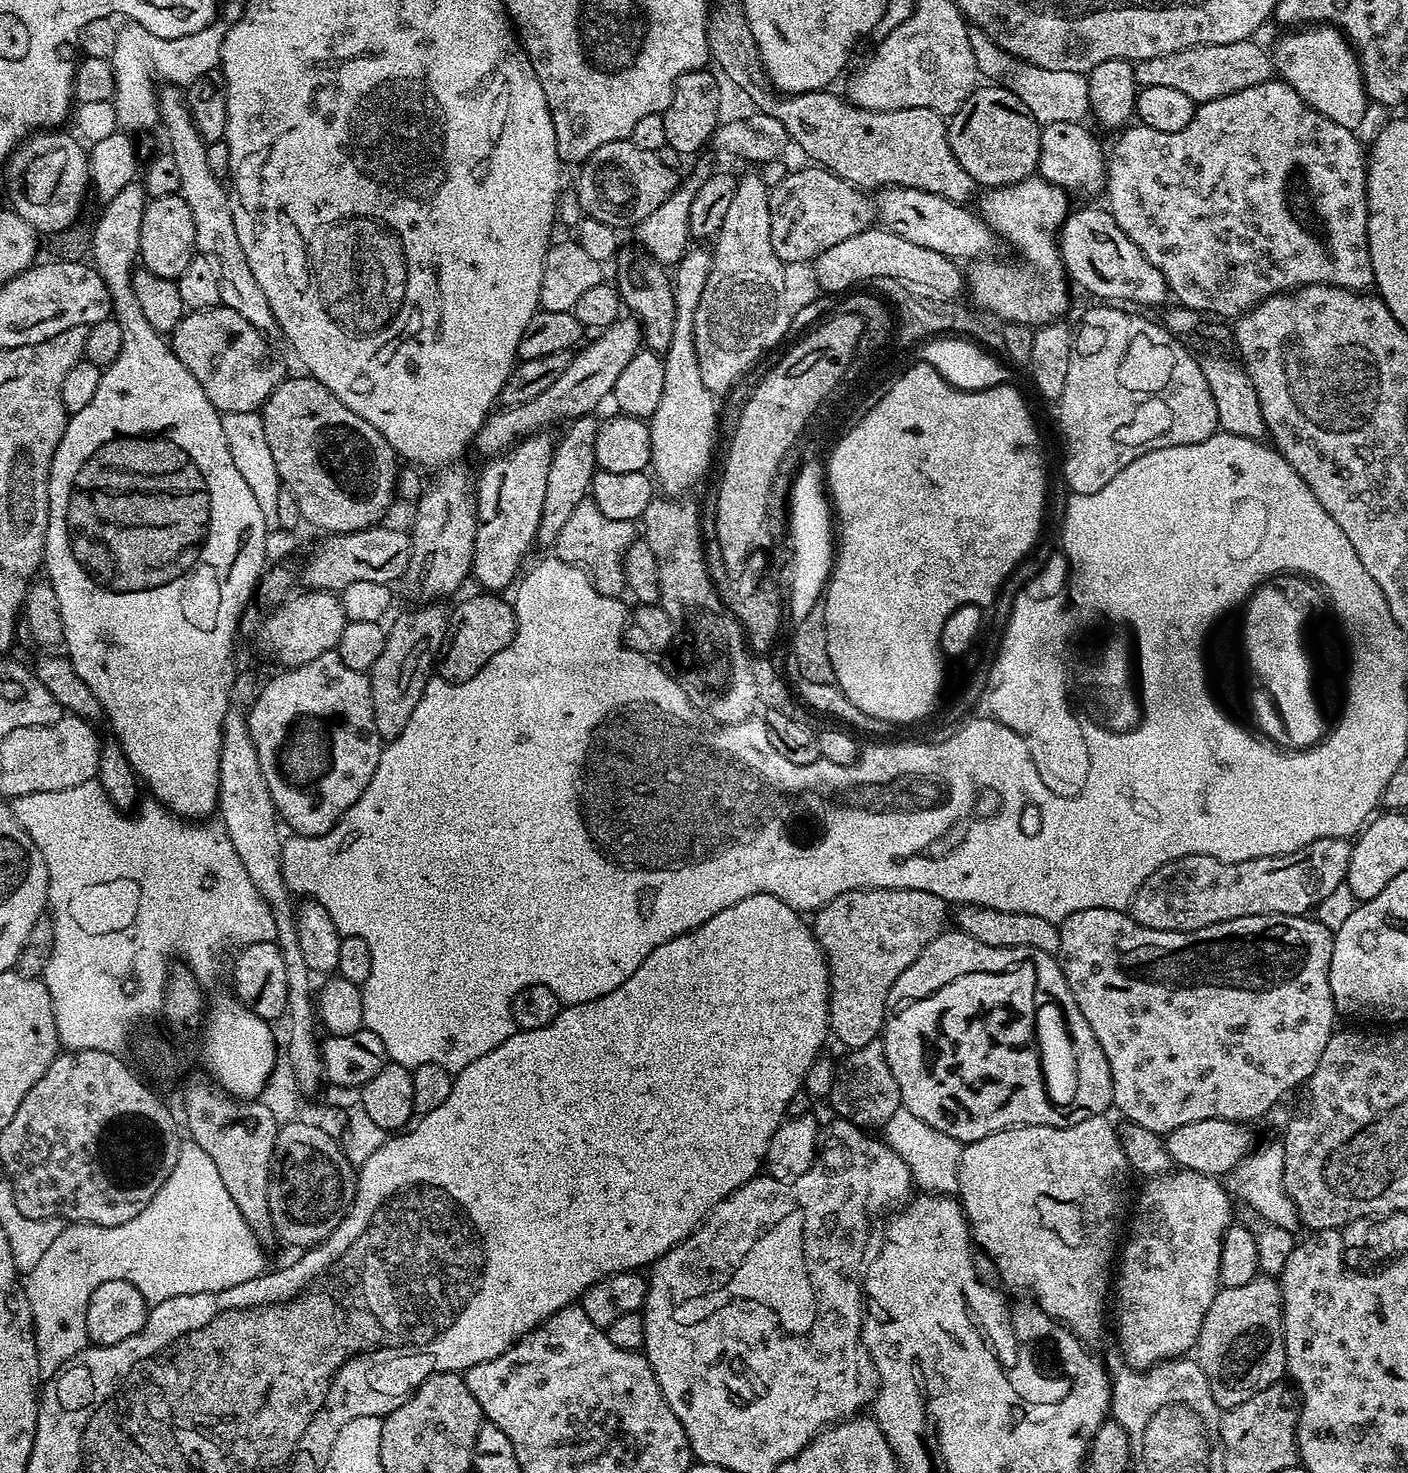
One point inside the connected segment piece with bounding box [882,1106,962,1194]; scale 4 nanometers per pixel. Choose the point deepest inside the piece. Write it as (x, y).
(932, 1157)

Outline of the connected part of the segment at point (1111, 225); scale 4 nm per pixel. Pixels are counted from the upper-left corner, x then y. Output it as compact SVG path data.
M1107 207L1069 211L1060 227L1058 243L1060 261L1064 263L1071 283L1081 284L1090 295L1100 299L1097 301L1140 306L1136 304L1160 304L1164 299L1169 299L1168 283L1166 278L1162 278L1158 266L1154 266L1154 262L1150 262L1150 258L1146 258L1146 254L1142 254L1130 238L1126 238Z

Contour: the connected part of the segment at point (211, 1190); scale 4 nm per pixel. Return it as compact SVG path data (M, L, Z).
M190 1138L185 1139L169 1176L137 1217L118 1226L69 1223L62 1234L54 1238L46 1254L42 1254L38 1266L26 1273L24 1292L32 1311L41 1377L50 1378L71 1356L89 1347L86 1306L90 1302L90 1294L94 1294L102 1282L130 1282L149 1305L161 1304L166 1302L166 1298L178 1298L182 1294L230 1290L230 1286L238 1286L242 1282L250 1282L255 1276L264 1275L264 1248L260 1244L263 1244L261 1237L255 1235L246 1218L238 1214L238 1206L234 1206L234 1198L230 1198L226 1191L214 1161L207 1156L206 1150L202 1150L202 1146Z

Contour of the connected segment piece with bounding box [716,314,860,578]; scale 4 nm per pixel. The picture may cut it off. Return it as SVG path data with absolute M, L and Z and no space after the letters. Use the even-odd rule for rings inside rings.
M838 314L830 318L830 322L822 322L822 326L807 332L802 339L791 345L792 349L765 374L760 385L752 392L752 397L744 404L740 417L736 420L736 429L732 432L732 445L728 448L728 457L724 460L724 477L718 485L718 542L722 546L722 562L731 575L743 577L740 565L745 565L753 555L748 550L752 544L752 536L756 536L756 528L760 528L760 516L764 514L764 493L767 492L768 481L771 480L773 468L779 460L781 452L796 435L797 428L804 423L804 417L816 406L816 400L828 391L834 383L843 381L849 374L848 367L852 359L857 359L860 346L860 335L856 333L856 314Z

